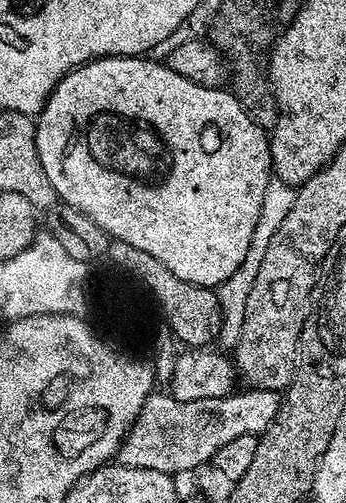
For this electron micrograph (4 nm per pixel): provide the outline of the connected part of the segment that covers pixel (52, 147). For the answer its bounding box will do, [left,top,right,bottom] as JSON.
[35,56,273,289]

